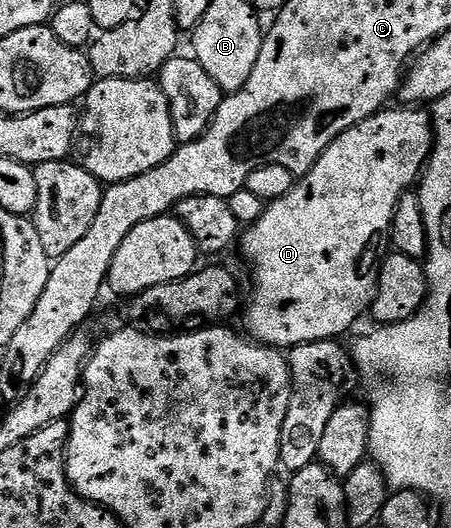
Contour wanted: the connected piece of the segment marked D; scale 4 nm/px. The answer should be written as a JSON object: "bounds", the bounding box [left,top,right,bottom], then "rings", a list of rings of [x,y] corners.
{"bounds":[239,108,433,352],"rings":[[[421,108],[393,109],[383,109],[375,116],[371,116],[367,120],[355,124],[355,128],[343,132],[343,136],[336,138],[325,149],[323,156],[319,156],[319,160],[315,160],[313,167],[300,180],[294,181],[291,192],[287,192],[287,196],[283,196],[279,200],[268,203],[263,216],[259,216],[259,220],[255,220],[253,225],[240,235],[239,250],[245,253],[246,260],[253,265],[253,295],[250,298],[248,295],[247,305],[243,310],[243,318],[245,314],[245,326],[249,329],[247,334],[252,341],[260,342],[262,346],[272,346],[275,350],[288,352],[294,346],[340,339],[342,337],[340,334],[347,333],[364,314],[366,317],[370,313],[373,297],[379,284],[379,276],[381,275],[381,264],[383,261],[381,245],[384,242],[386,245],[387,235],[393,229],[393,217],[397,211],[399,200],[410,188],[418,185],[419,179],[425,169],[425,164],[429,160],[429,154],[433,151],[433,124],[430,115],[426,111],[424,114],[421,111],[424,109]]]}

